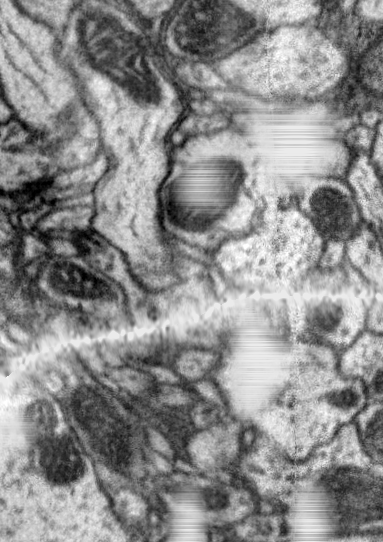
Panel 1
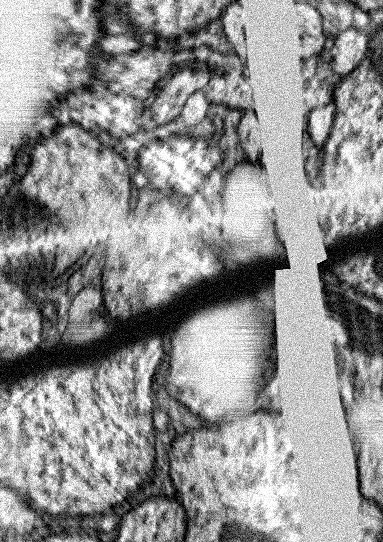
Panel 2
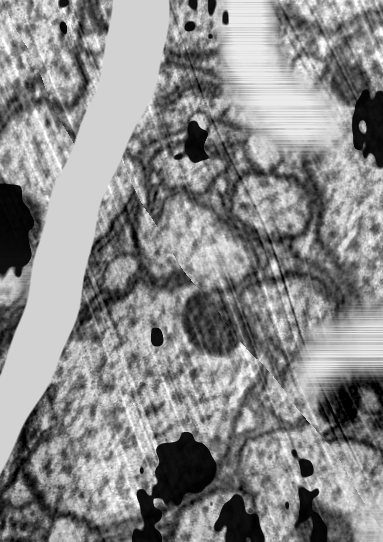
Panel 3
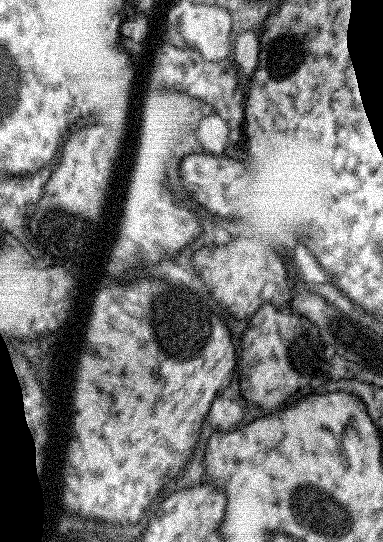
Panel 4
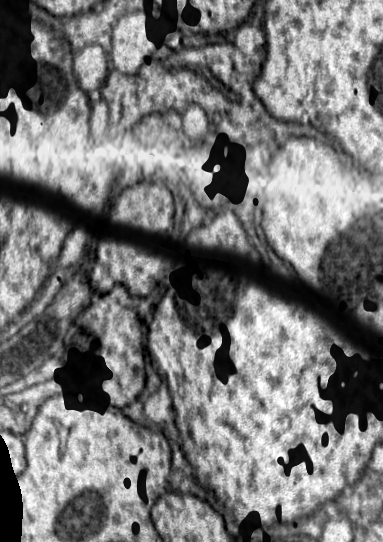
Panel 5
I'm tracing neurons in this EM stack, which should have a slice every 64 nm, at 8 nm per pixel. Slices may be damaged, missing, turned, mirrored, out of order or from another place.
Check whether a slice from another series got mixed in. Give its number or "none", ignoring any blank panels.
1

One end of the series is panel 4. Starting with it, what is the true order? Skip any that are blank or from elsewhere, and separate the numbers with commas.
4, 5, 3, 2

